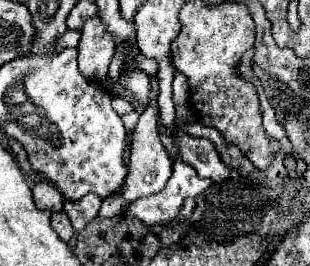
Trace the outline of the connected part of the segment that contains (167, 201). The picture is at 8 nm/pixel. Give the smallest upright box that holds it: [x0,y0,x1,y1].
[130,158,210,226]

